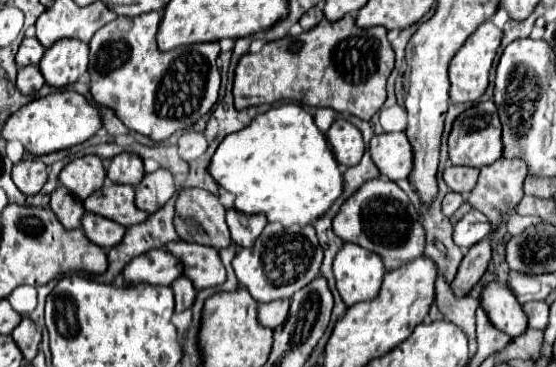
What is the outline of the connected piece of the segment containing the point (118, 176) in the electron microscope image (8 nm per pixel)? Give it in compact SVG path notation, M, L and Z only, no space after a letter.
M120 153L112 159L112 165L108 167L108 177L114 181L114 183L126 183L126 185L132 185L136 187L142 177L144 177L144 165L142 165L142 159L136 155L136 153Z

